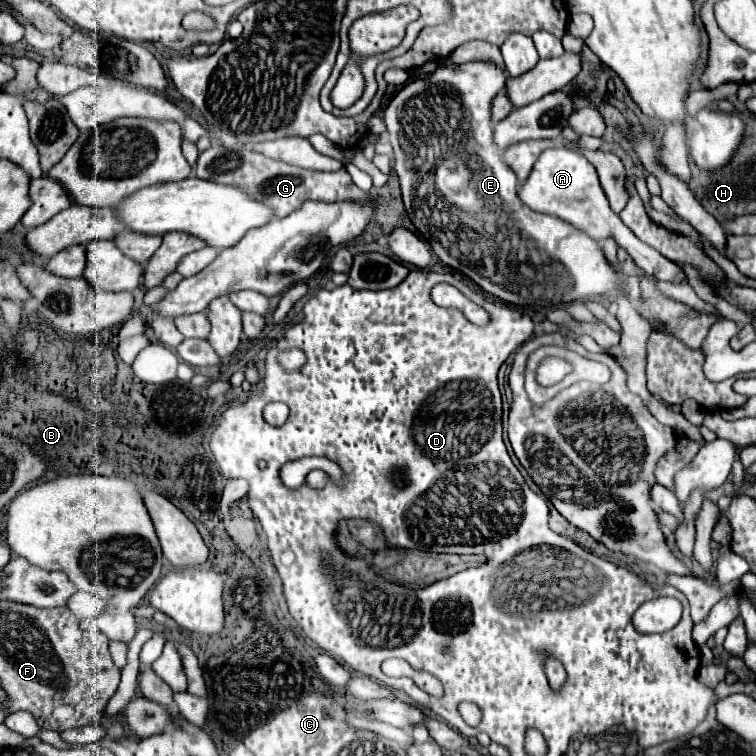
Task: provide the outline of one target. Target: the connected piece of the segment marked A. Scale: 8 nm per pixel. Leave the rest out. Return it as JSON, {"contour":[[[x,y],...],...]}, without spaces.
{"contour":[[[553,147],[553,149],[543,151],[541,157],[537,159],[537,163],[533,165],[529,179],[525,181],[525,185],[521,185],[519,199],[537,213],[555,215],[555,217],[559,217],[571,225],[577,225],[577,229],[589,233],[589,237],[599,241],[599,243],[605,241],[607,237],[613,237],[617,241],[617,245],[623,247],[633,257],[637,267],[641,267],[649,275],[655,275],[659,281],[667,281],[673,285],[687,283],[687,277],[679,265],[675,265],[673,261],[665,259],[661,253],[657,253],[655,249],[651,249],[643,241],[639,241],[623,225],[619,215],[615,215],[611,211],[609,201],[607,201],[607,197],[599,185],[595,167],[589,165],[589,161],[581,153],[571,151],[567,147]]]}

